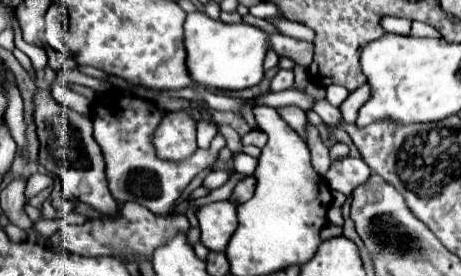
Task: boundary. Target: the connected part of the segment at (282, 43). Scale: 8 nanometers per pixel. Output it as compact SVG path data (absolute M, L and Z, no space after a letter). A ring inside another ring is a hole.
M271 35L269 37L271 47L279 57L289 57L295 63L309 67L313 61L314 47L311 43L303 40L287 37L287 35Z

